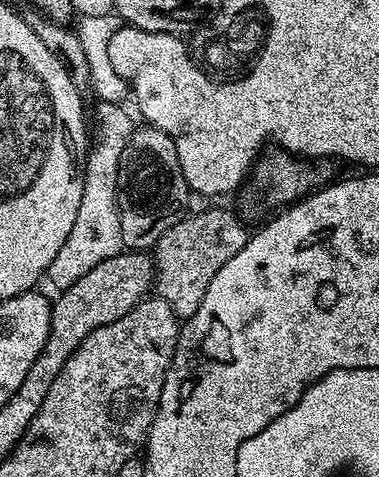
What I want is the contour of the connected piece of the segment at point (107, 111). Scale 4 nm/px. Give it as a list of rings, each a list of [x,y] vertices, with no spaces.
[[[100,103],[99,113],[95,120],[99,123],[99,140],[92,139],[87,150],[87,165],[83,167],[83,189],[81,190],[81,206],[77,209],[77,218],[73,222],[73,230],[69,230],[69,238],[65,238],[65,246],[57,250],[57,258],[47,267],[46,279],[51,280],[55,290],[73,286],[98,266],[105,258],[113,258],[124,251],[121,238],[121,218],[117,206],[119,193],[119,167],[121,154],[127,145],[127,139],[133,131],[131,116],[122,103]]]

